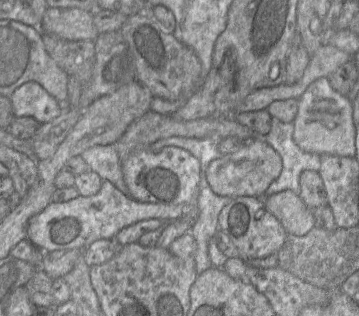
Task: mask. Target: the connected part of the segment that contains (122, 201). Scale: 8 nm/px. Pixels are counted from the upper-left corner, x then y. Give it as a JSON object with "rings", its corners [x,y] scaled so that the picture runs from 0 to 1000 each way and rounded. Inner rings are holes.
{"rings":[[[287,570],[281,598],[259,620],[217,620],[187,639],[142,639],[81,706],[72,756],[120,797],[162,791],[237,788],[279,756],[318,756],[345,718],[409,693],[446,693],[474,703],[518,674],[526,649],[468,649],[382,636],[351,620],[318,582]]]}

